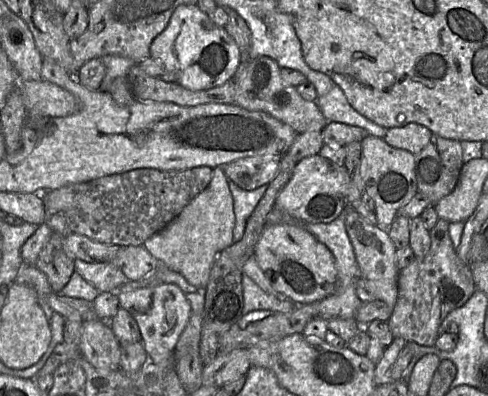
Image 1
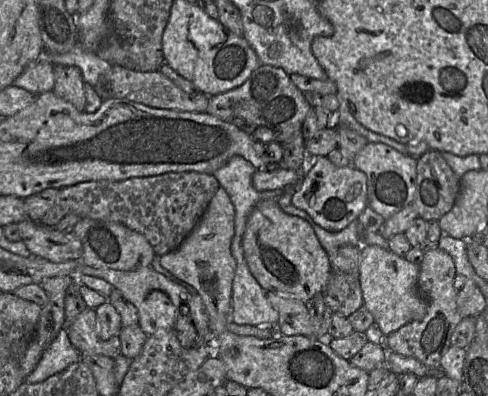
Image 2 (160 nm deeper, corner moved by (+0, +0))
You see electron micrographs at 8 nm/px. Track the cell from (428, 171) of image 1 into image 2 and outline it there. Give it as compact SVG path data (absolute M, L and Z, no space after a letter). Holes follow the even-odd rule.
M429 149L417 158L417 181L413 204L426 221L439 220L449 212L460 191L460 178L441 152Z

